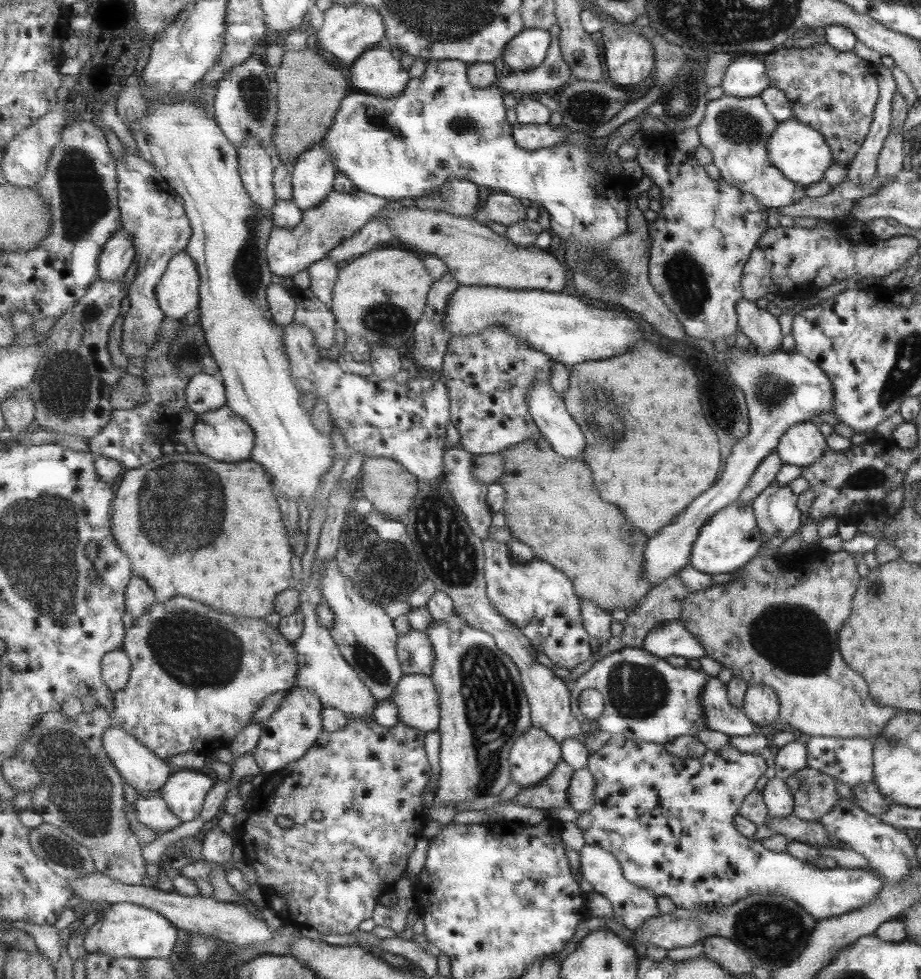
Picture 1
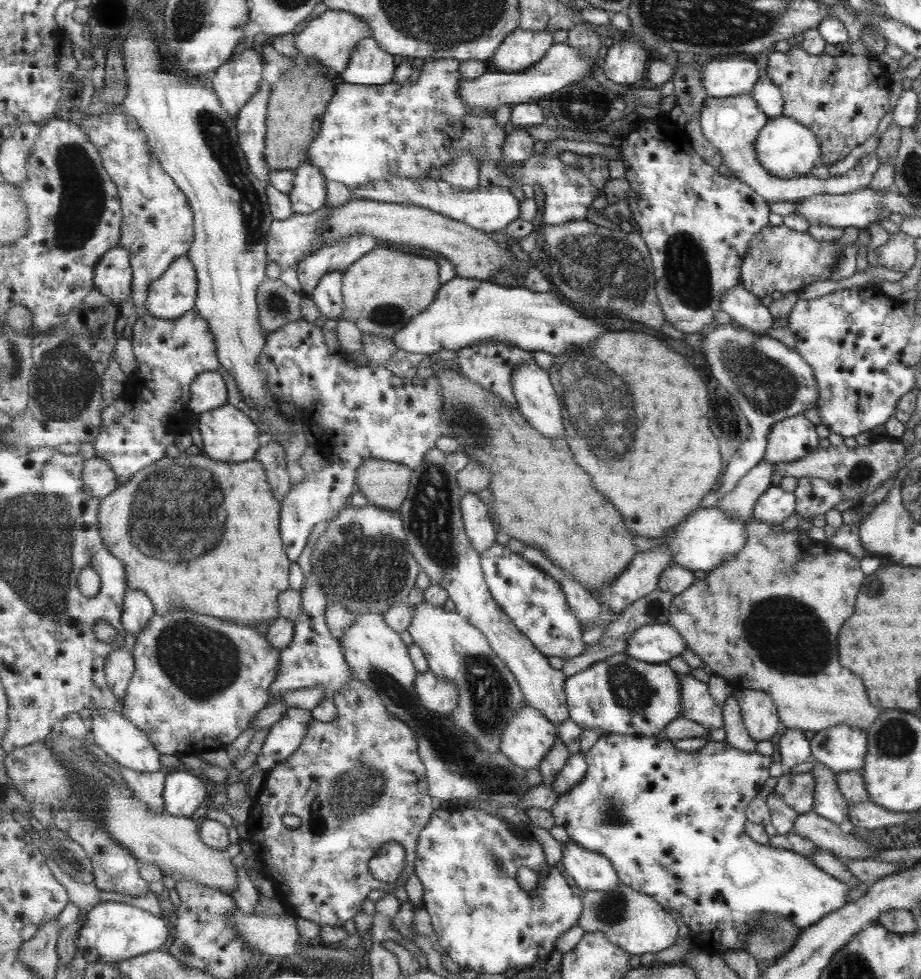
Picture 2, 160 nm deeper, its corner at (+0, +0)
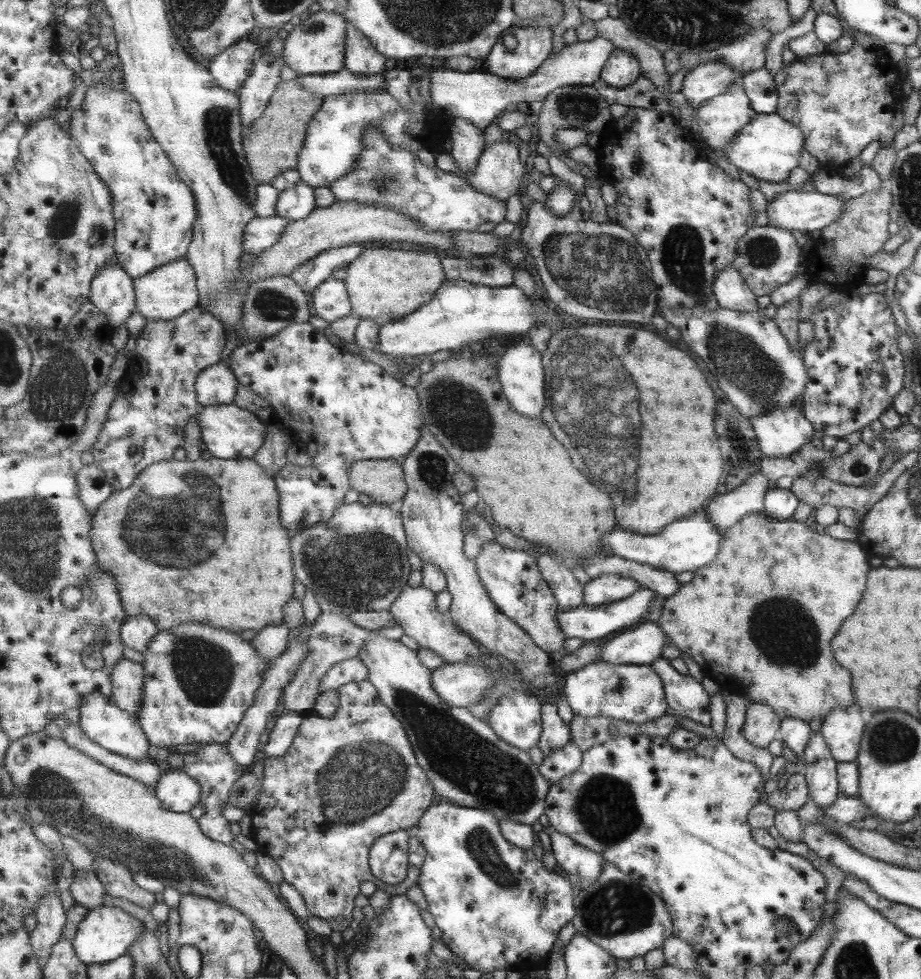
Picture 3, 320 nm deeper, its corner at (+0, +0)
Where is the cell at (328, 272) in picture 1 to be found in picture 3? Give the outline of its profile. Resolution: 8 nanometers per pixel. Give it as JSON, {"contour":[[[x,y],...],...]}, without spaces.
{"contour":[[[335,277],[314,290],[312,302],[316,315],[330,324],[354,312],[346,282]]]}

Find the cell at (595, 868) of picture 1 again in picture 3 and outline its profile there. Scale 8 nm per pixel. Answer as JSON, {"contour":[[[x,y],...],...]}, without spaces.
{"contour":[[[557,831],[550,835],[547,840],[549,848],[553,851],[559,866],[567,872],[567,874],[578,874],[585,882],[593,882],[599,878],[604,871],[606,860],[598,852],[593,849],[585,848],[564,833]]]}

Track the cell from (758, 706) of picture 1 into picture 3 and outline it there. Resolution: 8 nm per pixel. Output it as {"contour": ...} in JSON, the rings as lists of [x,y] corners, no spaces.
{"contour":[[[751,702],[749,707],[744,735],[757,748],[766,749],[773,739],[777,738],[780,726],[780,717],[767,704]]]}

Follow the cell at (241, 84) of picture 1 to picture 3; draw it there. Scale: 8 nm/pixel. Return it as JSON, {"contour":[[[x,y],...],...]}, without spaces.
{"contour":[[[247,38],[239,43],[226,48],[209,65],[209,71],[221,88],[235,92],[238,95],[244,88],[249,76],[252,76],[256,67],[256,59],[259,58],[259,46]]]}

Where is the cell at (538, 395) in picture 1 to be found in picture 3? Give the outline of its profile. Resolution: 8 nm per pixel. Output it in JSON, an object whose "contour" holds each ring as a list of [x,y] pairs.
{"contour":[[[517,339],[511,340],[508,344],[509,348],[505,350],[505,354],[500,358],[498,364],[498,375],[505,396],[513,408],[525,416],[540,417],[543,408],[545,408],[545,400],[547,400],[547,379],[544,360],[542,354],[533,346],[531,340]]]}

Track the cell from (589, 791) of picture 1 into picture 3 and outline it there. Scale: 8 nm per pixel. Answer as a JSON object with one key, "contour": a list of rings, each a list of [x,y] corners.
{"contour":[[[573,741],[568,742],[563,748],[554,750],[544,756],[540,764],[540,771],[549,782],[554,785],[567,775],[572,775],[584,762],[584,750]]]}

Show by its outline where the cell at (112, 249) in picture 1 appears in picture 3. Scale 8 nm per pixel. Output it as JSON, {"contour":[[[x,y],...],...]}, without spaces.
{"contour":[[[114,260],[95,277],[90,298],[108,316],[113,329],[127,322],[138,310],[135,279]]]}

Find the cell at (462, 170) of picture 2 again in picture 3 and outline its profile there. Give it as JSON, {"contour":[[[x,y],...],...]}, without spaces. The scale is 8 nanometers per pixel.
{"contour":[[[465,118],[455,119],[450,129],[454,142],[450,153],[460,166],[456,174],[466,180],[466,176],[478,165],[487,148],[486,138],[483,136],[485,132]]]}

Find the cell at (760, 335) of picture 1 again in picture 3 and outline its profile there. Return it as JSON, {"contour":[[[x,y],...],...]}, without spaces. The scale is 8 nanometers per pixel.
{"contour":[[[733,265],[721,268],[716,276],[714,294],[723,308],[750,313],[759,310],[755,303],[756,296]]]}

